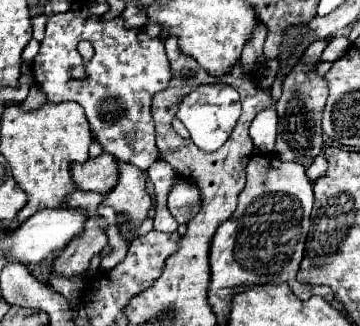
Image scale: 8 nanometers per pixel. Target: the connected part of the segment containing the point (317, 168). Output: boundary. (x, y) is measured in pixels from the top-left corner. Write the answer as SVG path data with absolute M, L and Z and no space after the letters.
M321 152L321 154L313 160L313 164L307 168L309 180L313 182L313 180L317 180L321 174L325 174L325 168L327 168L327 158L325 158L325 154Z

